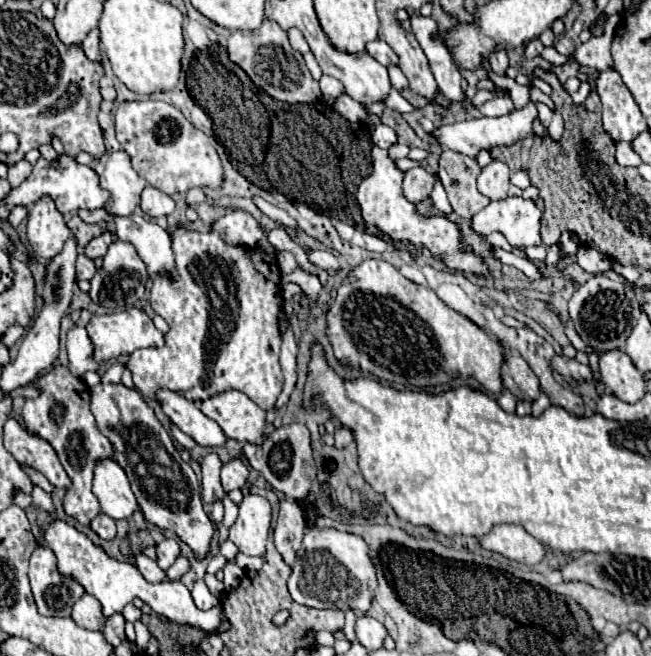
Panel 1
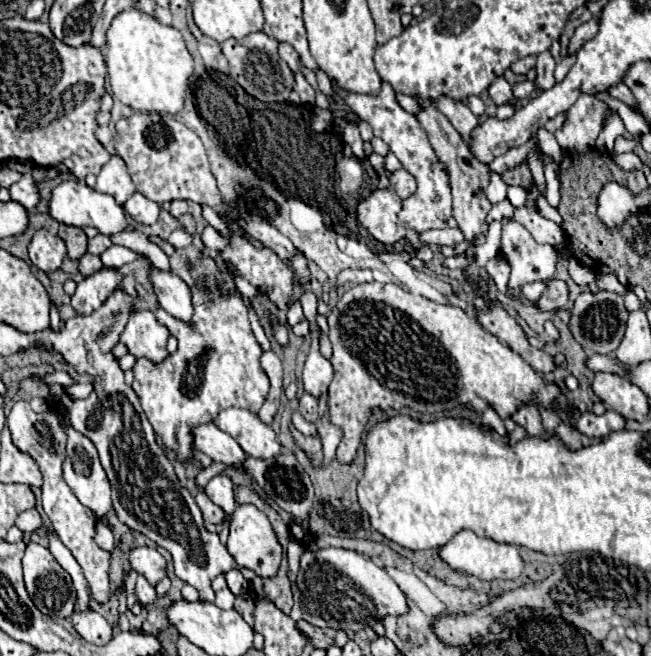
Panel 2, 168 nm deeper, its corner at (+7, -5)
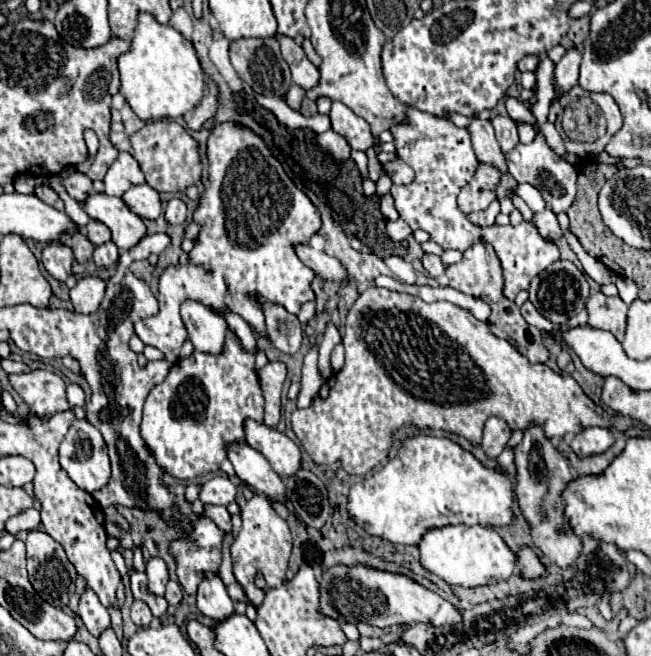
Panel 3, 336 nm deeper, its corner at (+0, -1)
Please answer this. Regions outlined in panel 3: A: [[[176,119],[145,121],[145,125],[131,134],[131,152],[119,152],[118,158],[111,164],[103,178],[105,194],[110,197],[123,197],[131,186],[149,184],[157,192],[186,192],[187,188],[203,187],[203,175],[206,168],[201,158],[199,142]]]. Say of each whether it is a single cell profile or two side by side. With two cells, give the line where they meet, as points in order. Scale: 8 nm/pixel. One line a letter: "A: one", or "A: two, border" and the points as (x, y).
A: two, border (130, 153), (138, 164), (146, 182)

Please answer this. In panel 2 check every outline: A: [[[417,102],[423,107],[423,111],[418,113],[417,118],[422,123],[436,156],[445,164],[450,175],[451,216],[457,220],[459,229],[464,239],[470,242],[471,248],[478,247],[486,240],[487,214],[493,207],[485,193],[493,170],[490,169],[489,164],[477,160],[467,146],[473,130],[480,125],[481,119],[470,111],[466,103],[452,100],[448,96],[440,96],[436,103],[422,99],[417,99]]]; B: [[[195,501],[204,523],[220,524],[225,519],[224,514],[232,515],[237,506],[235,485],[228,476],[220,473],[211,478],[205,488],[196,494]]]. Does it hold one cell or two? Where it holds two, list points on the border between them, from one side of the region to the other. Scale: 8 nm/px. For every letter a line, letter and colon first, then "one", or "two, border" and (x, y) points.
A: two, border (435, 103), (435, 107), (466, 143)
B: two, border (203, 490), (213, 502), (225, 512)

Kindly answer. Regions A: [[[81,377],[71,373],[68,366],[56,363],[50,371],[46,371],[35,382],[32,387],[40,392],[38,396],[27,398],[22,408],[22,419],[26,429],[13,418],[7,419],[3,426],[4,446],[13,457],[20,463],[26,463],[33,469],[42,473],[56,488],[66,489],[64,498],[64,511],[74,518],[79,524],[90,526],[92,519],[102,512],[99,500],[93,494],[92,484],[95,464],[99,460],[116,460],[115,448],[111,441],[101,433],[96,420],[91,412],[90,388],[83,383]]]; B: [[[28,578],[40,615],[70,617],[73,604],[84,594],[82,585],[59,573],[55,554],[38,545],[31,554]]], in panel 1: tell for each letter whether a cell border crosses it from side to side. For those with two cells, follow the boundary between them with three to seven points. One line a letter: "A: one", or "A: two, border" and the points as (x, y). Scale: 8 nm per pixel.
A: two, border (25, 429), (43, 438), (54, 450), (63, 470), (70, 479), (71, 483), (67, 489)
B: one

